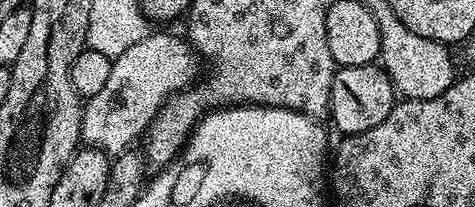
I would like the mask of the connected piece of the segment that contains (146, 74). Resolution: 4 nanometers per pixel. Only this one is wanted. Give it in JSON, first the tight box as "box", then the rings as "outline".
{"box":[81,32,198,155],"outline":[[[150,32],[135,47],[127,47],[123,55],[113,58],[111,76],[99,95],[84,102],[81,114],[81,140],[86,146],[104,149],[110,155],[122,153],[148,129],[150,122],[174,93],[194,84],[198,54],[184,36]]]}

